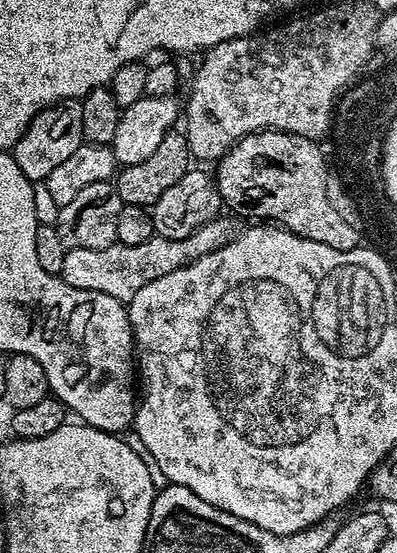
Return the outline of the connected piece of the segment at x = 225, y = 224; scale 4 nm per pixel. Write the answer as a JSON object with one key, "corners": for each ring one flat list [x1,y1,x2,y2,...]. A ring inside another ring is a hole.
{"corners":[[214,218,206,225,194,229,190,237,181,239,163,239,162,236,153,234,142,245,122,245,115,242,106,249,69,247,59,276,66,281,66,285,74,285,74,289,106,293,106,297,114,297,119,303,127,305,134,293,142,289,142,285,150,285,150,281,166,273,174,273,174,269,180,269,198,257,206,257,206,253,212,253,214,249,230,242,234,234,231,223,233,220,224,218]]}

